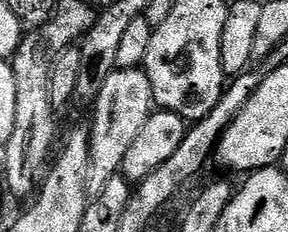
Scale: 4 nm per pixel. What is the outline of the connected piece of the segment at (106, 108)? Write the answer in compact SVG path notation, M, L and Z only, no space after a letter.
M140 67L118 69L110 73L110 77L106 77L90 111L92 123L90 122L88 133L88 170L86 172L89 192L100 191L102 185L110 181L110 177L118 174L122 157L126 157L134 137L142 130L142 125L146 125L153 110L150 81Z

